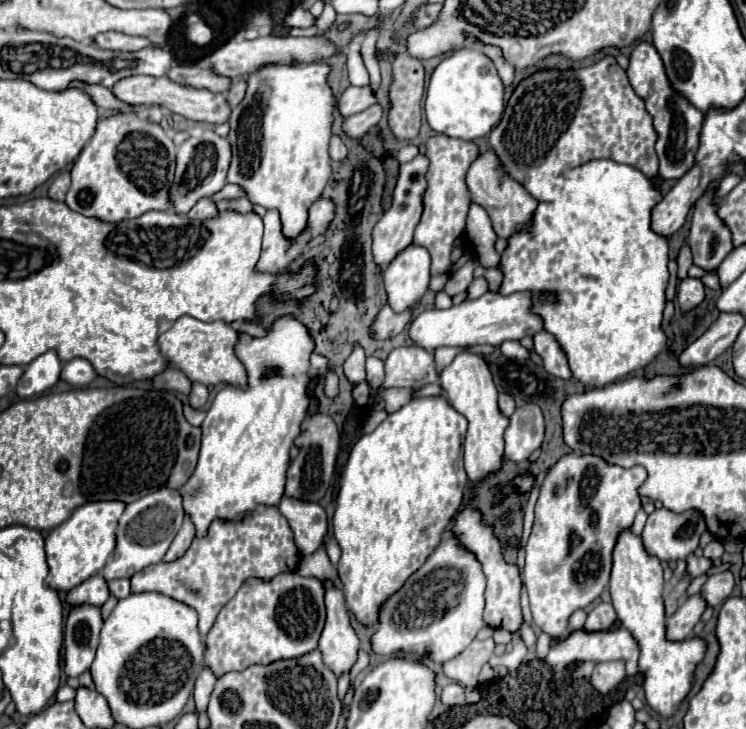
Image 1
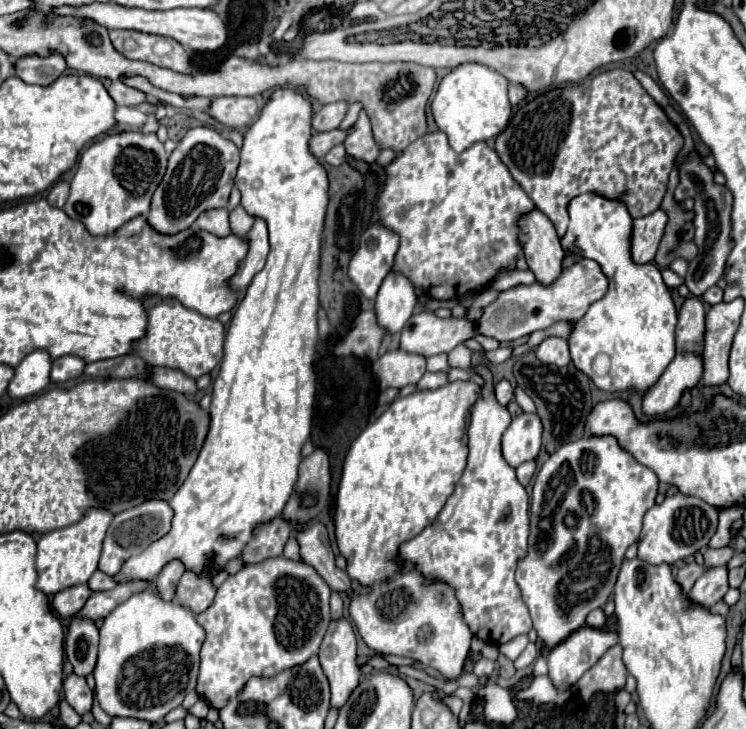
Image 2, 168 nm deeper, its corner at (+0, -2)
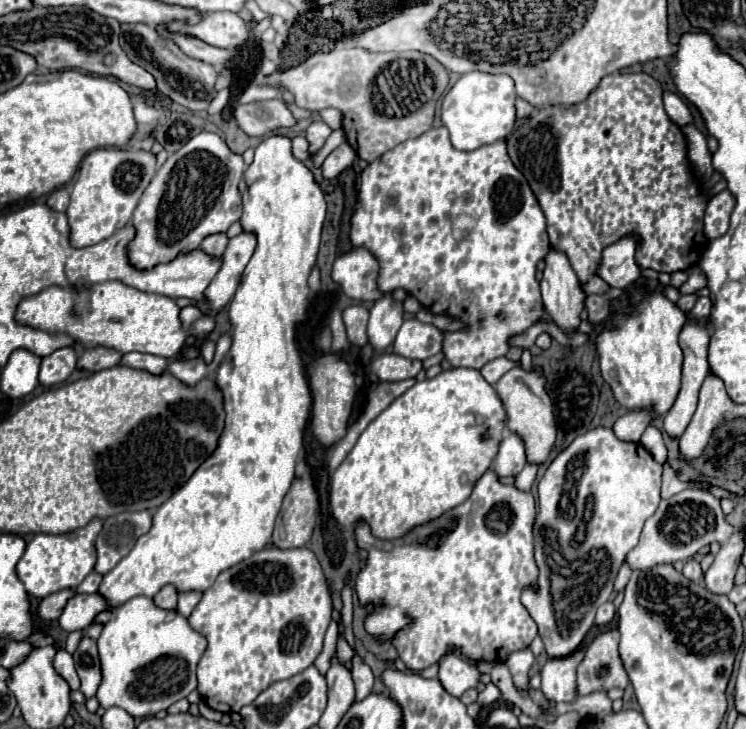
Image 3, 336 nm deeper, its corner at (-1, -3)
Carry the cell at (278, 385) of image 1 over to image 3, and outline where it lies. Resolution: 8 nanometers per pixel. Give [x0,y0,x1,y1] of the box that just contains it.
[94,136,326,624]

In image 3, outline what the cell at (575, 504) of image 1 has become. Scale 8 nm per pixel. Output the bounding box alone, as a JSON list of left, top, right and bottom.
[522,428,662,658]

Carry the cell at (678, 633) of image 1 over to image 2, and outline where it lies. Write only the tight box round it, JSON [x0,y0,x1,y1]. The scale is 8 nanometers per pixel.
[687,567,729,607]

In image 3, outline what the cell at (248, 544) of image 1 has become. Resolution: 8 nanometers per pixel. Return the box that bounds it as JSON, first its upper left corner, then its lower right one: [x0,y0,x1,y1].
[60,594,106,632]

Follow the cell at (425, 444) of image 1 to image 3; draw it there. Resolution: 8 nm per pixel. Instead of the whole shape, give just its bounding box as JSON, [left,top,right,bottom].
[330,368,506,540]

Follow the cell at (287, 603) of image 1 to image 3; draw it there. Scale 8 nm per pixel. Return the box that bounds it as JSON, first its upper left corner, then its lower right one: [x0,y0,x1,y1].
[188,548,332,712]

